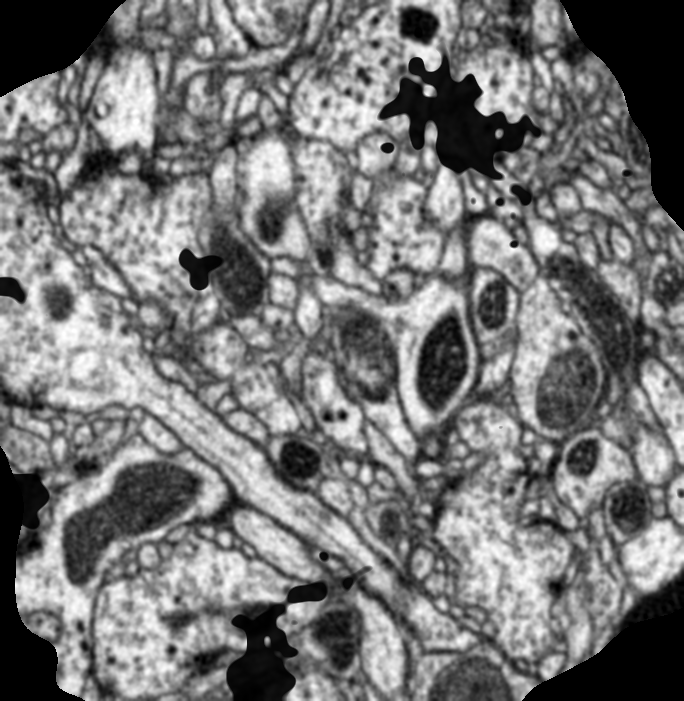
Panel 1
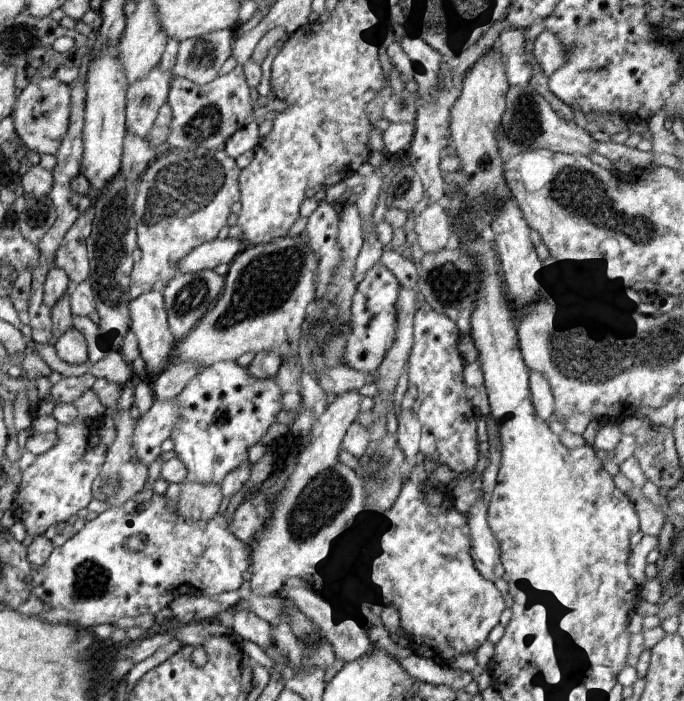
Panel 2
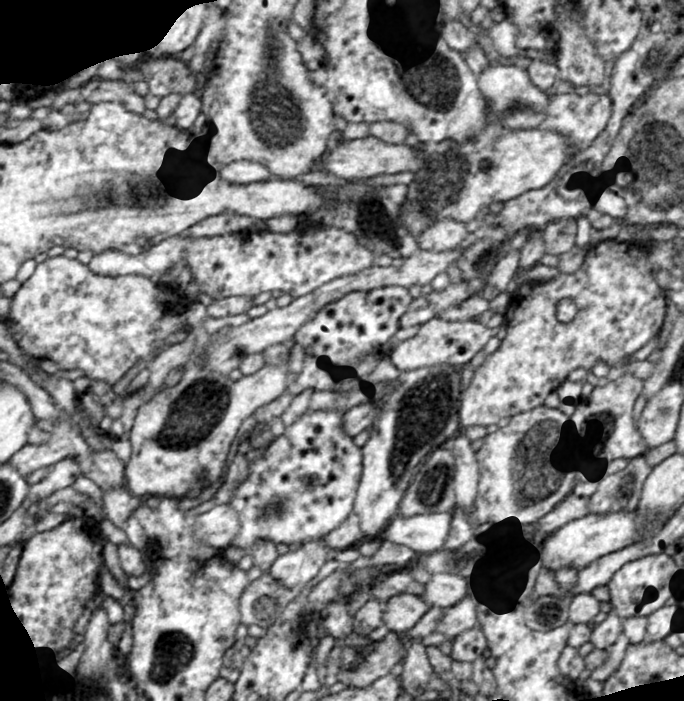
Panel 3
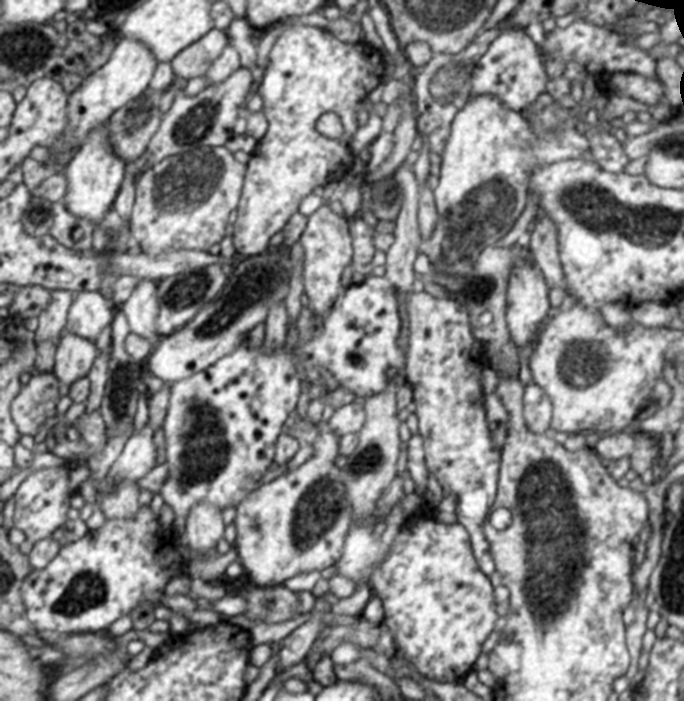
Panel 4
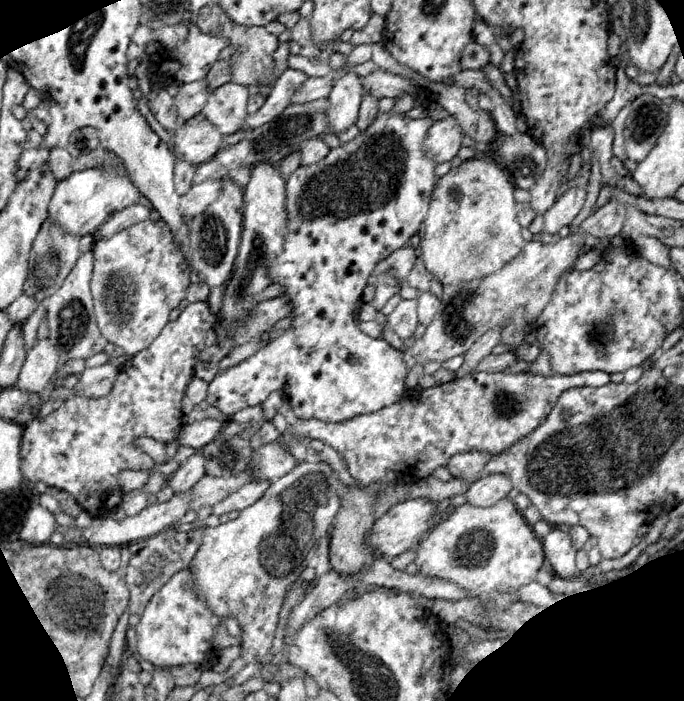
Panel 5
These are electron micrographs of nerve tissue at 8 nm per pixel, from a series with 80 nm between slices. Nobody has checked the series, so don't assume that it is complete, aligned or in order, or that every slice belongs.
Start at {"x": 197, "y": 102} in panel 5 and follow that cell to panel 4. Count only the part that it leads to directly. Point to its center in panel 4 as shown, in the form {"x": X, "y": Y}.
{"x": 53, "y": 321}

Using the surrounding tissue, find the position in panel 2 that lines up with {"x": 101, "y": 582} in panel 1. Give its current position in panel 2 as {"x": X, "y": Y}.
{"x": 672, "y": 302}

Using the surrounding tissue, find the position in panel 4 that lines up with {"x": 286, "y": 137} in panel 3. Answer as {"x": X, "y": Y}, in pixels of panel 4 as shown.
{"x": 563, "y": 352}

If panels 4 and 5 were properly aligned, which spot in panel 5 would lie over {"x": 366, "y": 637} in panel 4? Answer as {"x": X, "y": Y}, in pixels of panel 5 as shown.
{"x": 606, "y": 239}

